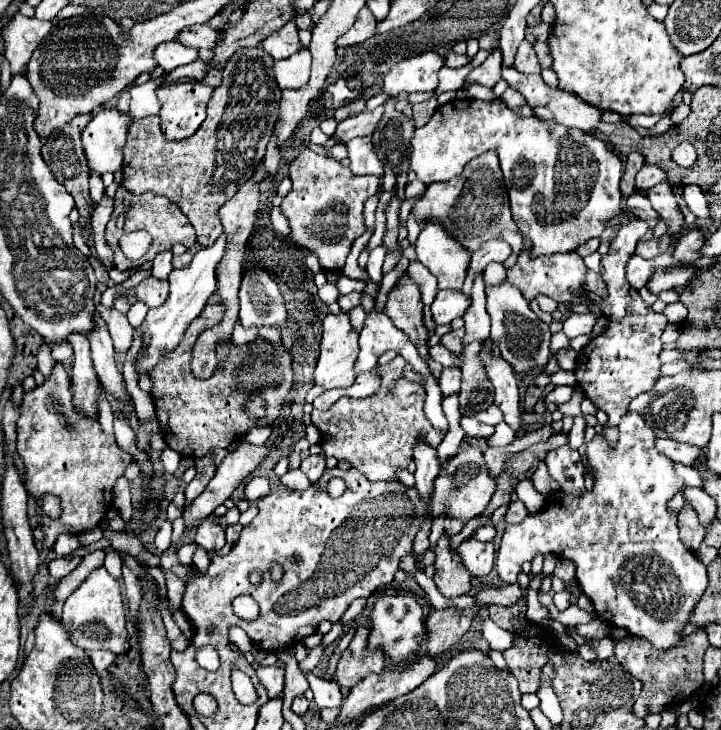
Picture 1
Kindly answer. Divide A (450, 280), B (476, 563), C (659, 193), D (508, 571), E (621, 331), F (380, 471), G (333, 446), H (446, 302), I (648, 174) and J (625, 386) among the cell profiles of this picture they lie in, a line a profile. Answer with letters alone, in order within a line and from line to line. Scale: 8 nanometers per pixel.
A
B
C
D
E J
F G
H
I

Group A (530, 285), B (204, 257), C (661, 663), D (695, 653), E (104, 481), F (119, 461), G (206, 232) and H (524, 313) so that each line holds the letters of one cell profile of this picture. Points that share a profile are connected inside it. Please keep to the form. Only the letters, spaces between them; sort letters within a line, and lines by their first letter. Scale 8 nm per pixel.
A
B
C D
E F
G
H

